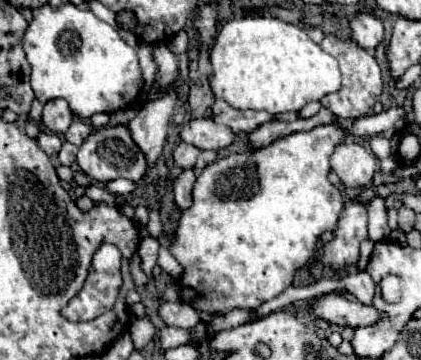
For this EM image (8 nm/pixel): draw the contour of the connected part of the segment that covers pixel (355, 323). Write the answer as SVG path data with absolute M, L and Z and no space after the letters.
M329 293L317 299L311 305L311 313L333 325L353 327L353 329L365 327L369 323L377 323L377 319L381 319L381 313L375 307L363 305L359 301L349 301L347 297L341 297L337 293Z

